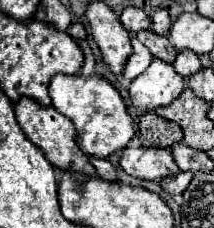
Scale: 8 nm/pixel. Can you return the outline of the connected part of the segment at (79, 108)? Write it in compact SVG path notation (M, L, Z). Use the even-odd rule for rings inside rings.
M93 73L89 77L81 75L55 75L49 85L49 95L53 107L69 117L77 129L77 143L87 155L109 157L115 151L127 147L131 137L135 135L133 119L129 117L127 105L119 91L105 77Z

